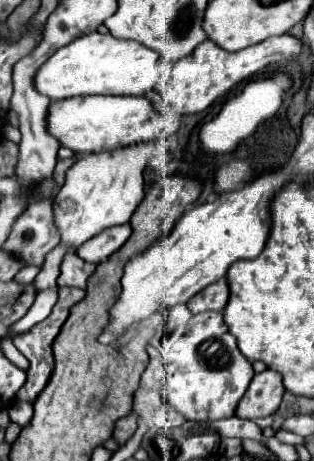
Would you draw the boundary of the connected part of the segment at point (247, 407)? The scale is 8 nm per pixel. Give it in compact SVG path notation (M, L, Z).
M267 369L263 373L257 373L253 381L249 383L249 389L241 397L237 405L237 417L239 419L261 419L269 417L277 411L281 397L285 393L285 387L281 383L281 375Z

